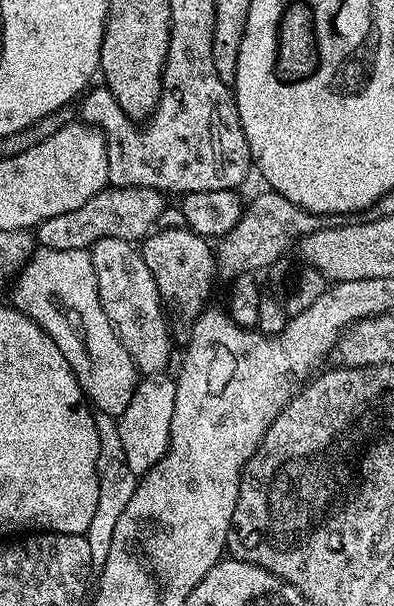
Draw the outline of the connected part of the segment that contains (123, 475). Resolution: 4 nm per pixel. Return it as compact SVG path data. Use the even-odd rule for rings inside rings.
M98 413L95 416L97 426L97 438L99 439L99 453L97 454L97 510L93 513L93 522L89 522L85 533L91 551L91 567L98 570L103 567L105 558L109 558L109 542L113 542L113 529L117 527L117 518L129 506L133 498L133 490L137 483L137 477L133 470L129 470L129 462L125 462L125 448L121 446L119 434L119 422L116 417Z

